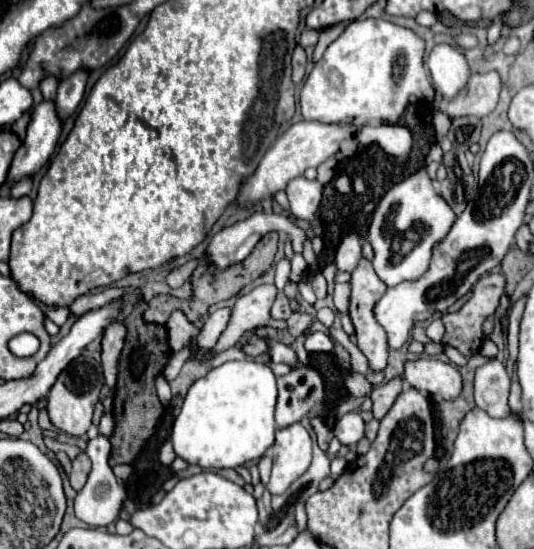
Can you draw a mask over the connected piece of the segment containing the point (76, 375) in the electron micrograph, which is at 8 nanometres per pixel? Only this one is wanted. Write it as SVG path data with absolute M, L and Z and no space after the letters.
M79 355L77 359L73 359L67 369L57 377L57 383L51 387L49 391L49 405L47 405L47 413L51 423L73 435L73 437L81 437L89 431L91 427L91 417L93 417L93 409L95 403L99 401L99 391L103 387L103 369L101 369L101 361L93 355Z

